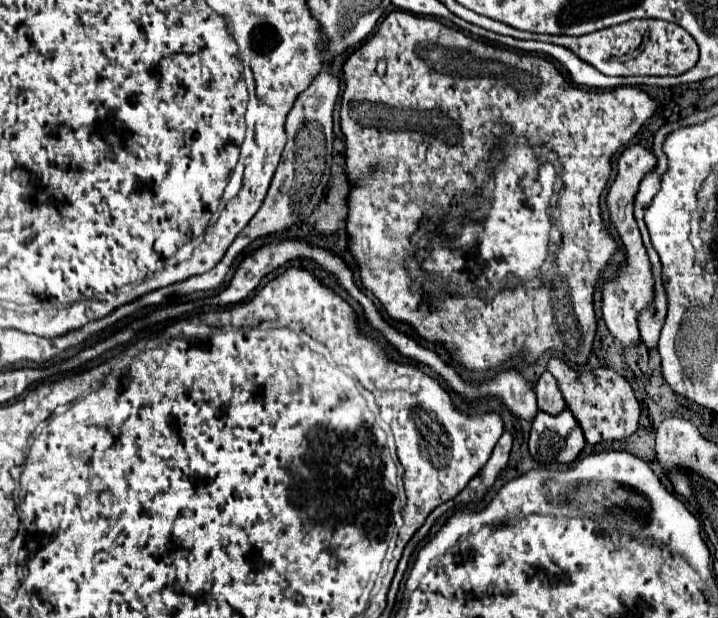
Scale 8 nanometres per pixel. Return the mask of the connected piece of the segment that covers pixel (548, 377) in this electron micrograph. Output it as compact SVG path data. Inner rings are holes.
M544 371L538 377L536 395L538 395L538 409L540 411L546 411L550 415L558 415L566 407L562 391L560 391L556 379L552 377L552 373L548 373L548 371Z

